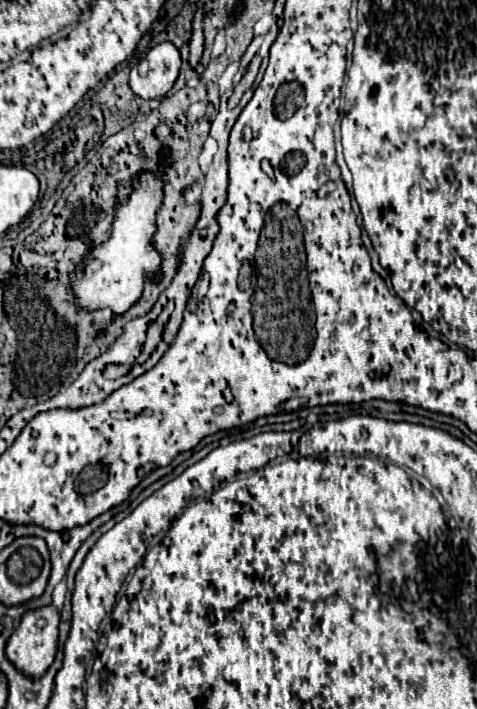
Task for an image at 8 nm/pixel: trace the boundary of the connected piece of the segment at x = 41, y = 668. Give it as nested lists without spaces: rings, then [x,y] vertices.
[[[53,605],[35,609],[35,611],[27,611],[23,615],[19,627],[13,631],[13,635],[7,641],[7,647],[5,647],[7,659],[23,675],[27,675],[31,679],[39,679],[49,669],[49,665],[53,663],[53,659],[55,659],[57,637],[59,637],[59,613],[55,611]]]

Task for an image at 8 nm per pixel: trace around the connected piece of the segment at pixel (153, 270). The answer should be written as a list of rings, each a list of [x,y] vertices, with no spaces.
[[[163,147],[159,151],[159,167],[157,171],[141,171],[135,179],[133,179],[133,189],[131,193],[127,195],[127,201],[119,201],[115,205],[115,217],[113,217],[113,223],[111,223],[111,235],[107,241],[99,243],[97,247],[91,247],[89,253],[85,253],[83,257],[83,265],[79,271],[75,273],[69,273],[69,283],[71,283],[71,291],[73,291],[73,303],[77,309],[83,309],[83,311],[99,311],[99,309],[105,309],[109,307],[111,313],[113,313],[113,321],[123,315],[125,311],[129,311],[143,295],[143,289],[145,289],[145,281],[151,279],[153,283],[159,281],[161,277],[161,263],[163,263],[163,257],[161,253],[153,247],[153,235],[157,233],[157,213],[163,205],[163,187],[165,187],[165,181],[163,181],[163,175],[171,169],[171,161],[169,161],[169,149]]]

